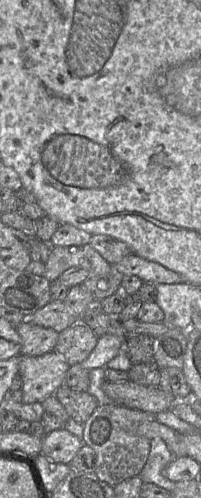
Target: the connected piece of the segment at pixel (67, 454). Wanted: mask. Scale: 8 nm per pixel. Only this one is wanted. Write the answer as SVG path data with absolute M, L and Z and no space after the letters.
M62 427L45 434L41 454L56 463L70 464L83 445L80 438Z

